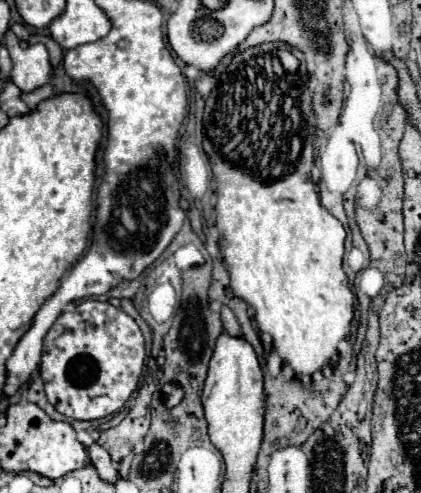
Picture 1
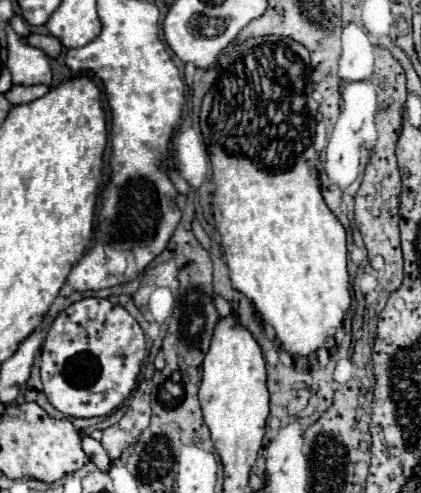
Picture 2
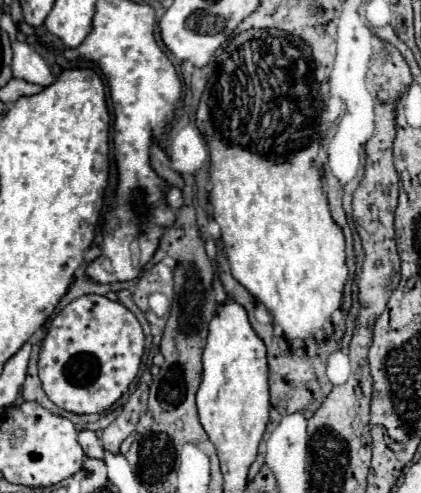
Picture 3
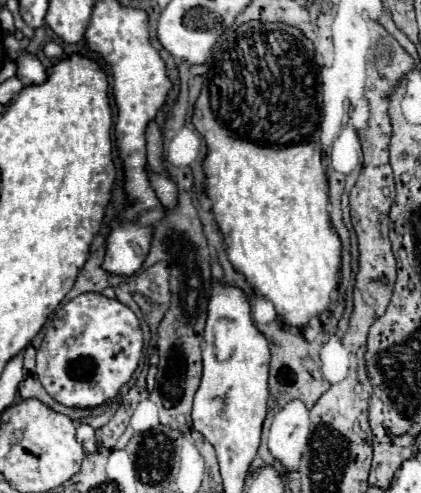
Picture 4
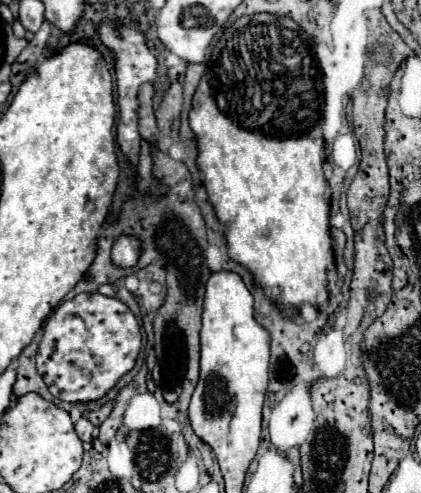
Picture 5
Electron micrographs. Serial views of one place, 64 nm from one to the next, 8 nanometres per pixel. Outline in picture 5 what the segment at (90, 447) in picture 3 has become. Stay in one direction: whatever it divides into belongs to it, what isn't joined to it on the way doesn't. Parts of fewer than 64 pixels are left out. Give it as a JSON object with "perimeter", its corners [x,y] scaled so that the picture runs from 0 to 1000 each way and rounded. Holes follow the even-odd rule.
{"perimeter":[[[204,848],[185,852],[185,860],[181,860],[176,868],[181,868],[185,888],[190,888],[200,901],[214,901],[214,897],[219,897],[219,872],[223,872],[223,864],[219,864]]]}

